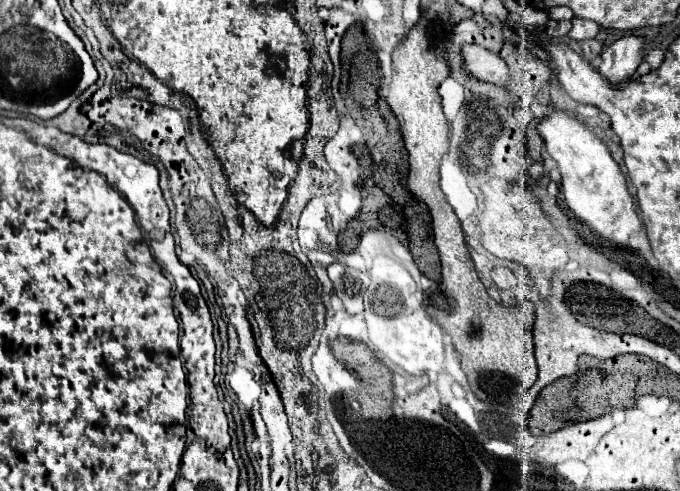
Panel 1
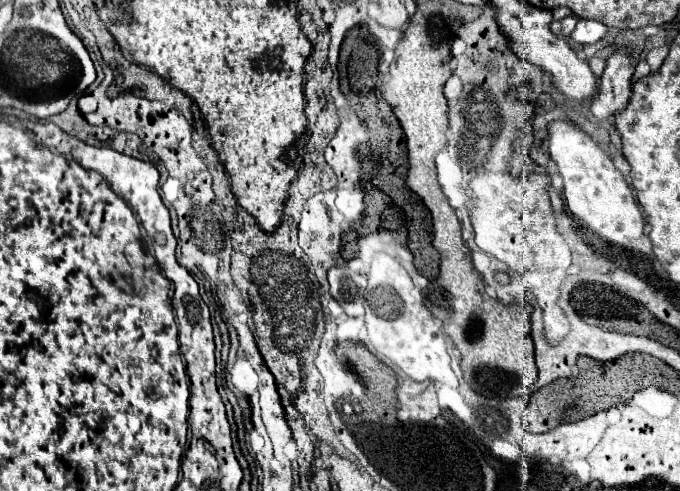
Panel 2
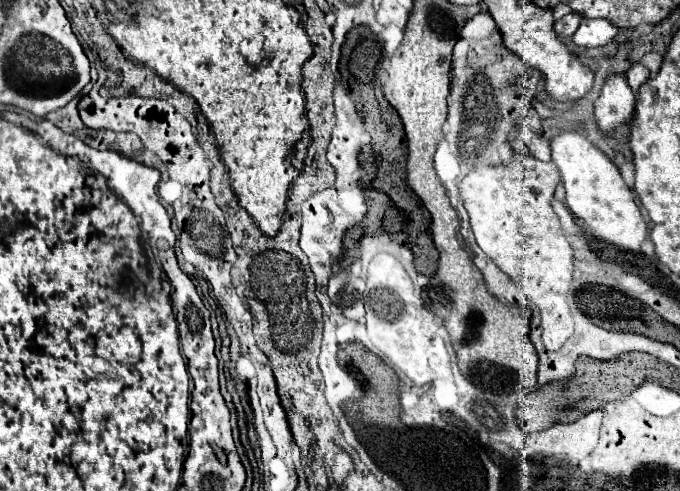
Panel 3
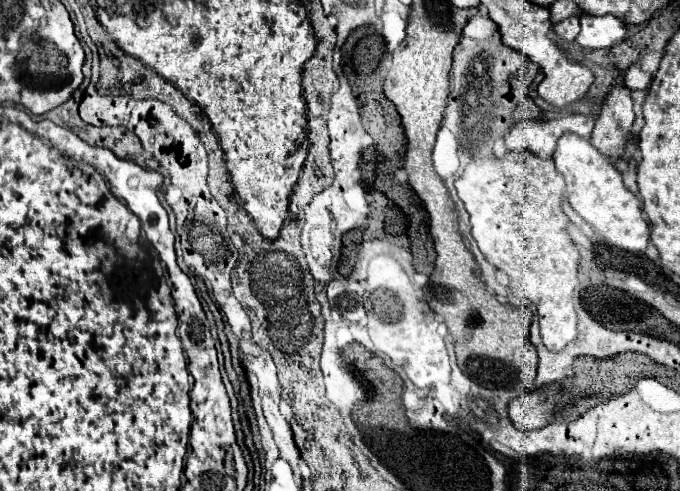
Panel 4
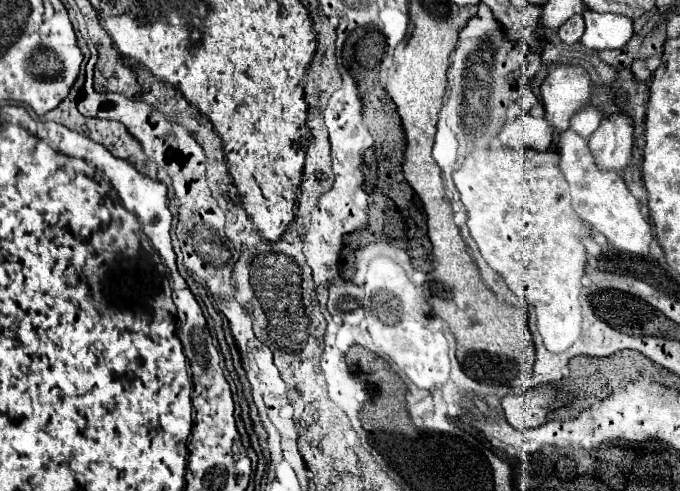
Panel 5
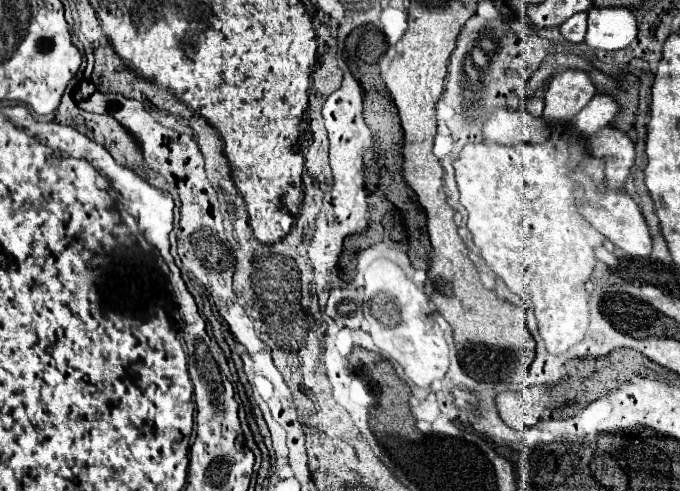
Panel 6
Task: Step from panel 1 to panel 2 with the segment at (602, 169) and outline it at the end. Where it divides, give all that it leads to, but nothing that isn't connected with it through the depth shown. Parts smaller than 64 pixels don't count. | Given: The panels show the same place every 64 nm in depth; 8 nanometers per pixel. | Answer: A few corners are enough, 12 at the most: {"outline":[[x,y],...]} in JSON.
{"outline":[[548,124],[568,210],[630,246],[644,216],[608,154],[576,124]]}

